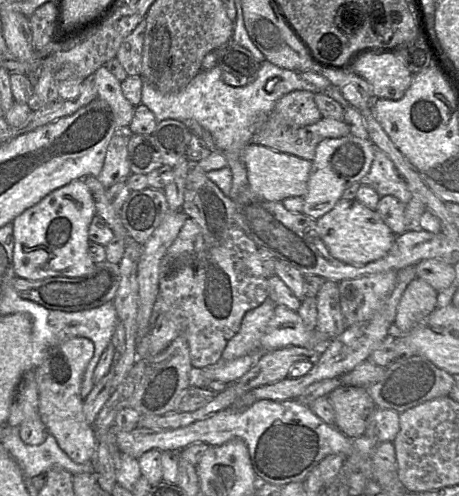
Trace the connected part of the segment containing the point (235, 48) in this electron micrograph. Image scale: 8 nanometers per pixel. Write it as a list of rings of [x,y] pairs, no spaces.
[[[231,38],[214,50],[222,80],[230,86],[242,87],[252,83],[260,68],[260,62],[246,48]]]

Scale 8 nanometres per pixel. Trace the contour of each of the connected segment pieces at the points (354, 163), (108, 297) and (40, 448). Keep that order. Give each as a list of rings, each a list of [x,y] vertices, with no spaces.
[[[351,134],[322,140],[317,145],[314,159],[311,161],[307,192],[303,196],[302,213],[317,220],[332,210],[348,187],[365,181],[376,151],[370,139],[361,139]]]
[[[104,260],[95,264],[95,267],[87,274],[75,278],[53,277],[31,281],[14,277],[11,282],[13,289],[23,299],[34,302],[48,310],[77,312],[99,307],[114,299],[120,282],[120,268],[119,264]]]
[[[4,427],[7,430],[3,431],[1,443],[27,479],[44,475],[52,467],[60,467],[72,475],[93,471],[91,463],[76,463],[71,460],[51,434],[47,434],[40,445],[31,446],[22,442],[18,427]]]

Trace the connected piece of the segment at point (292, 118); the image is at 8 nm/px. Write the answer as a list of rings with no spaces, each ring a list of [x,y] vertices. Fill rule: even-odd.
[[[295,90],[281,97],[274,111],[292,127],[311,125],[322,118],[314,100],[314,93],[305,90]]]

